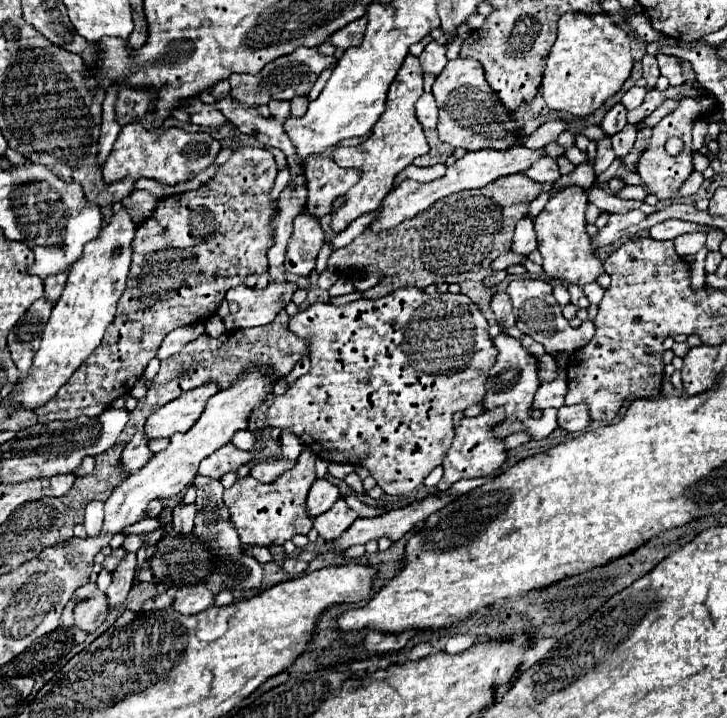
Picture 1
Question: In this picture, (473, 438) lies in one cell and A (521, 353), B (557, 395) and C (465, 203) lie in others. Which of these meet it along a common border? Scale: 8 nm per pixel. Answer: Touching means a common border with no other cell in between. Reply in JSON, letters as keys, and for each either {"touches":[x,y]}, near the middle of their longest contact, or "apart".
{"A":{"touches":[499,407]},"B":"apart","C":"apart"}

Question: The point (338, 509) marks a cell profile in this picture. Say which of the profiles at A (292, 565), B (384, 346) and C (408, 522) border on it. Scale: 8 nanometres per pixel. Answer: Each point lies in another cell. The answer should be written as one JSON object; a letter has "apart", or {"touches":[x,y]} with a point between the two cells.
{"A":"apart","B":"apart","C":{"touches":[346,529]}}

